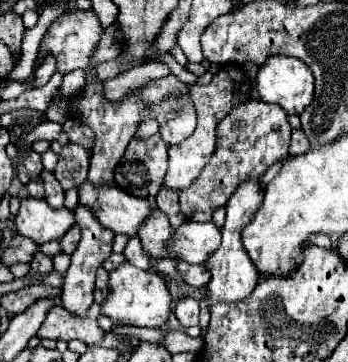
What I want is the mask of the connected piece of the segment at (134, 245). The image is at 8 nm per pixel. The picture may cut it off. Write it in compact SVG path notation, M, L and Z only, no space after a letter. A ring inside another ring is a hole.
M137 236L129 238L129 242L127 242L125 250L123 250L123 256L125 256L127 262L131 262L131 264L137 266L137 268L151 268L151 262L149 262L149 258L145 256L145 252L143 252L141 242L139 242Z

